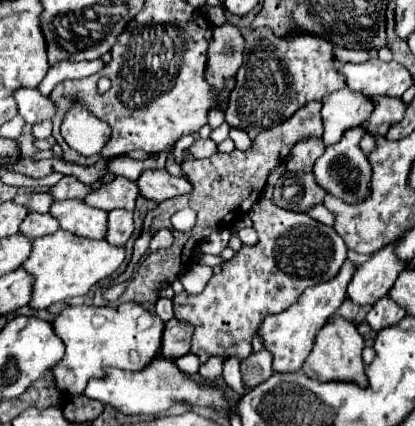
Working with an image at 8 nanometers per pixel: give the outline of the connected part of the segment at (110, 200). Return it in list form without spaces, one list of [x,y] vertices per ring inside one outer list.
[[[117,175],[111,183],[101,185],[101,189],[91,191],[83,201],[95,209],[113,211],[117,207],[133,211],[135,201],[139,197],[139,187],[135,181],[129,181],[121,175]]]

